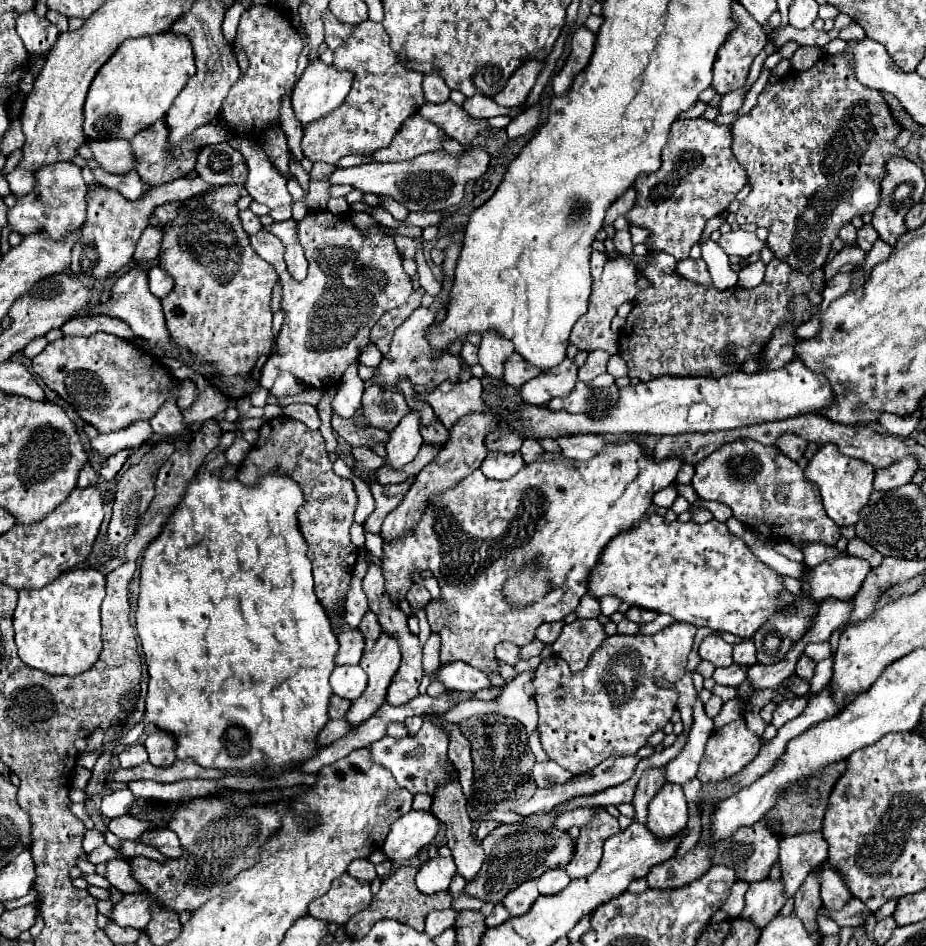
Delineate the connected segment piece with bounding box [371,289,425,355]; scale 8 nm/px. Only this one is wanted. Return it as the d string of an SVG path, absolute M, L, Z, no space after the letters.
M423 289L413 291L405 305L401 305L399 309L387 311L387 313L377 321L377 325L371 329L371 341L379 347L379 351L381 351L383 355L387 355L387 349L389 349L391 339L393 339L393 331L421 305L421 295L423 295L423 293L425 293Z

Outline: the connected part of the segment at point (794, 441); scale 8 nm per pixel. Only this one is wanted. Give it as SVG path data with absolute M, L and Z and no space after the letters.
M785 433L785 435L781 435L781 437L775 441L775 445L777 445L777 449L779 449L781 453L785 453L789 459L797 461L797 459L803 455L803 451L805 451L807 441L803 441L803 437L797 437L797 435L793 435L793 433Z

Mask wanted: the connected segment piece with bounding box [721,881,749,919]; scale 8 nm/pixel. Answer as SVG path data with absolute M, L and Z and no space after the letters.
M737 881L737 883L731 887L729 897L727 897L727 901L723 903L723 907L721 907L721 909L729 915L729 919L741 915L743 905L745 905L745 891L747 891L747 887L749 887L749 883L745 883L745 881Z

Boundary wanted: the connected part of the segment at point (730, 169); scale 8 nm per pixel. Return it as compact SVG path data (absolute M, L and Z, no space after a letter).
M679 119L671 125L669 143L663 149L663 165L657 173L651 175L639 175L635 179L635 191L637 201L633 209L625 215L631 225L643 227L649 231L649 237L645 241L645 247L649 253L669 253L677 261L683 261L689 257L689 251L695 243L699 243L701 233L705 229L705 223L719 213L727 209L727 205L735 199L735 195L743 189L747 183L745 169L735 161L731 153L731 127L729 125L717 125L709 119Z

